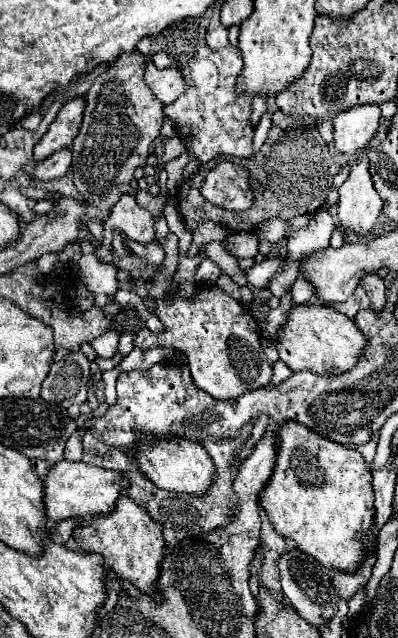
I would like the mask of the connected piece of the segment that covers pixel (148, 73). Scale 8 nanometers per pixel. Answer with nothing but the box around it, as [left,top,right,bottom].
[144,63,186,105]

